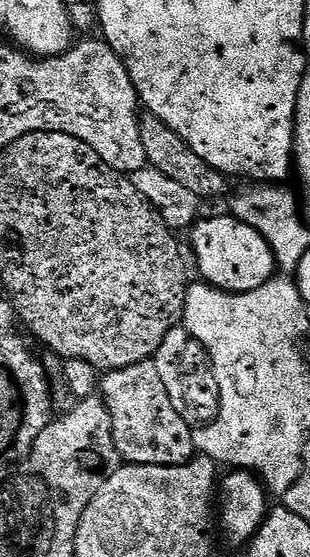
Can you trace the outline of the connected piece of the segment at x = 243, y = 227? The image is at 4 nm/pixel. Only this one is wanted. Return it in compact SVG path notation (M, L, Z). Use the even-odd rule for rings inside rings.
M230 216L206 218L204 217L197 222L190 231L190 234L192 233L191 242L199 268L198 277L202 281L206 282L208 286L214 286L216 290L225 290L228 294L244 294L261 288L261 284L265 284L273 277L271 245L267 243L265 236L261 236L261 232L257 232L249 224Z

